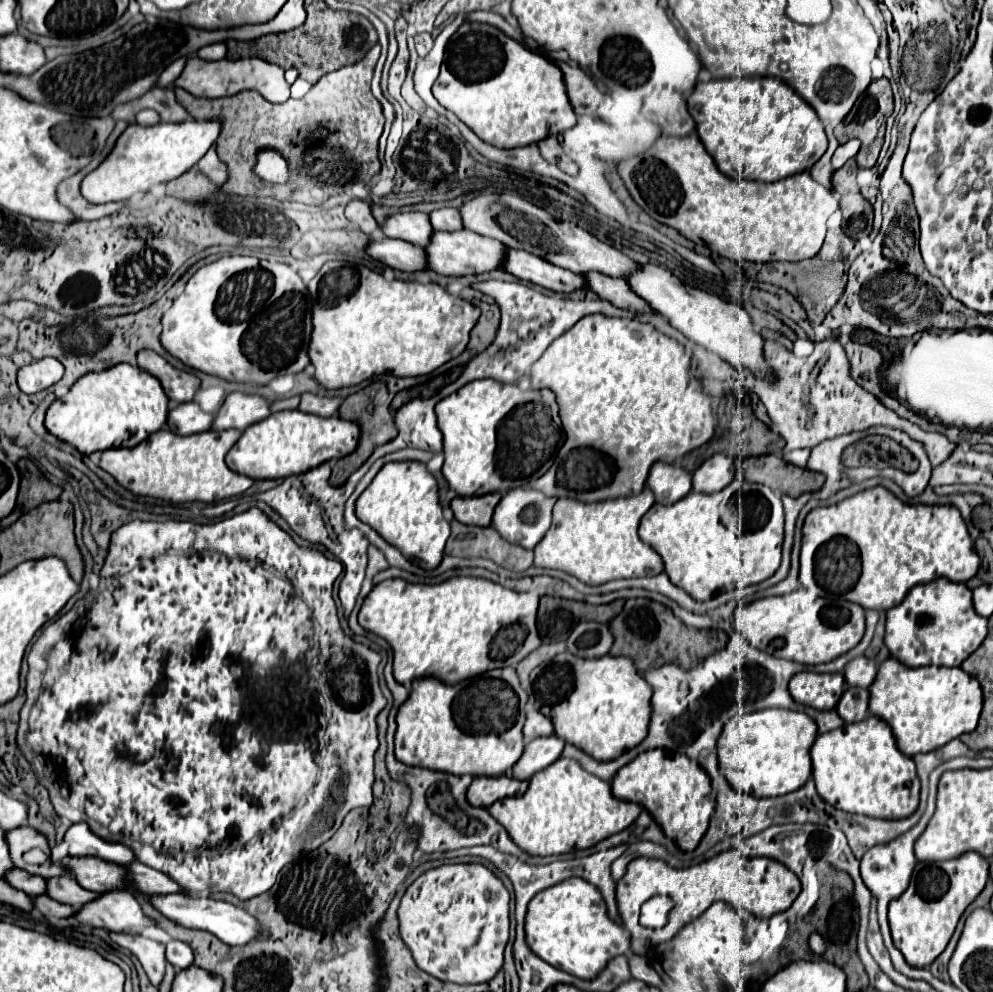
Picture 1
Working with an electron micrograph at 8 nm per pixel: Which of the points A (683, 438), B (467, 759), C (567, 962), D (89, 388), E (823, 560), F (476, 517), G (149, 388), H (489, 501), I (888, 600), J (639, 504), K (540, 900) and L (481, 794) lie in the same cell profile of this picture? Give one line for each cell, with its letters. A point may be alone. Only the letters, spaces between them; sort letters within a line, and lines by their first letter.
A
B
C K
D G
E I
F H
J
L

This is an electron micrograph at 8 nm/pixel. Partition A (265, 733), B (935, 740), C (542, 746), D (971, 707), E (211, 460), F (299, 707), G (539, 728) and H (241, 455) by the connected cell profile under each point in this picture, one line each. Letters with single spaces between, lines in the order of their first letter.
A F
B D
C
E
G
H

